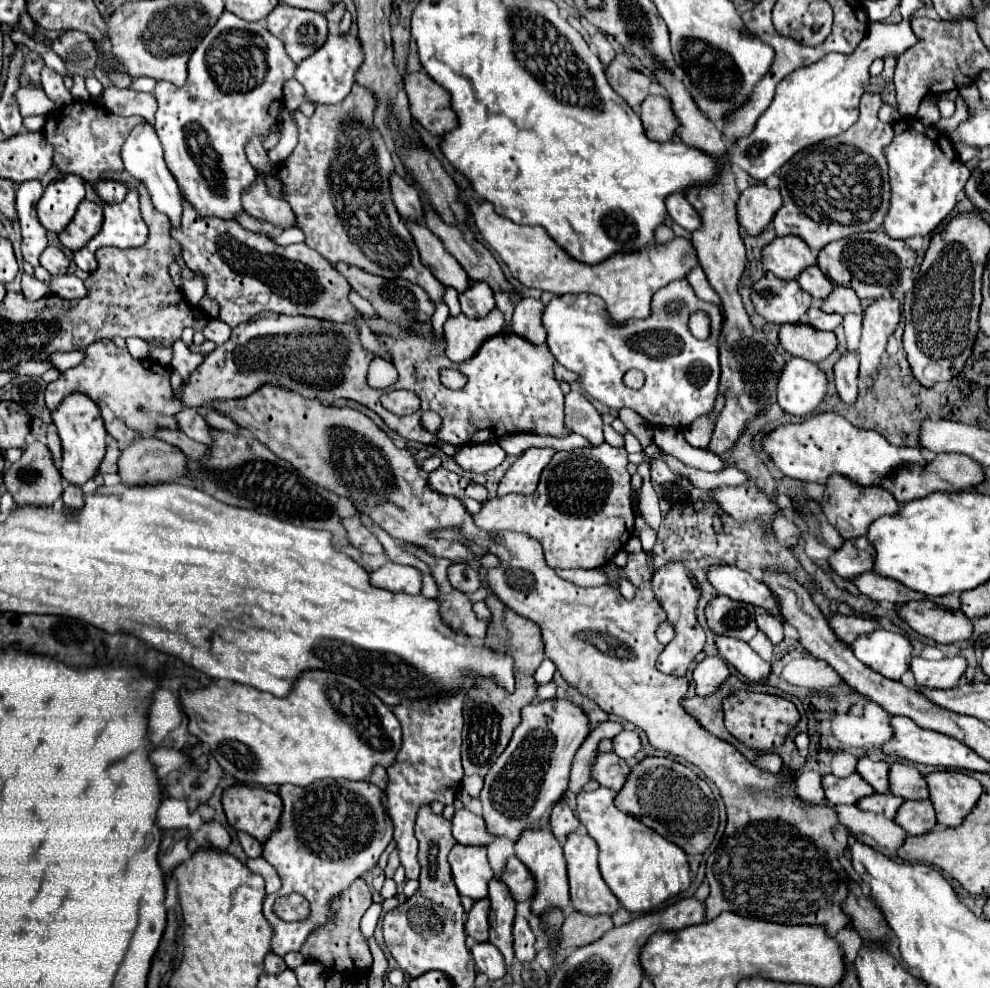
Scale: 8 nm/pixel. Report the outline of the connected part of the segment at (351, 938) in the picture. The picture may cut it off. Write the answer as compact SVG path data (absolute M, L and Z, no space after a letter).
M357 878L351 884L349 892L343 892L335 900L333 906L337 910L335 920L329 926L313 932L313 936L309 936L309 940L303 944L301 954L309 962L311 960L317 960L327 970L333 970L333 972L365 972L371 966L371 952L369 952L367 940L359 932L359 922L361 922L361 916L371 906L371 888L361 878Z

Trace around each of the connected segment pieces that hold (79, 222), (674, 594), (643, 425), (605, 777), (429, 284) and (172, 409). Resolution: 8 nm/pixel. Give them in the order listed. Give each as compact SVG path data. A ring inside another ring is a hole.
M83 200L69 226L59 234L59 240L65 248L75 252L77 248L85 246L85 242L89 242L93 234L99 232L101 224L103 224L103 208L95 202Z
M669 562L663 568L659 568L653 576L653 592L657 596L657 600L661 602L661 606L665 608L667 616L669 616L669 624L675 628L675 640L669 642L665 646L665 650L659 654L657 658L657 668L663 674L671 674L671 676L685 676L689 670L689 664L695 660L695 656L703 650L705 646L705 630L699 626L697 616L695 616L695 608L701 596L701 590L697 586L697 582L693 580L691 570L683 564L683 562Z
M623 408L623 410L619 410L619 420L637 436L637 440L641 442L643 448L653 440L653 426L647 420L639 418L637 412L631 412L629 408Z
M599 754L593 764L593 780L615 792L623 788L629 772L631 772L629 764L617 754Z
M355 84L343 102L331 106L317 106L311 118L303 116L301 112L293 112L299 126L299 144L291 152L291 156L277 166L277 178L283 184L285 200L295 214L295 226L305 232L305 242L309 244L309 248L315 248L321 256L333 260L333 264L351 264L369 274L377 274L389 280L405 278L425 288L429 298L435 304L441 304L445 286L435 280L435 276L421 264L413 236L405 228L405 222L393 204L389 178L395 172L395 164L383 136L373 124L375 108L377 98L373 96L373 92L365 86Z
M113 340L93 342L85 350L85 360L79 366L65 370L59 380L47 386L47 408L57 408L69 392L83 392L93 398L101 408L105 430L119 442L129 442L141 436L149 438L157 428L177 428L175 414L183 408L177 400L173 400L169 368L151 358L137 360L127 352L127 348L115 346Z

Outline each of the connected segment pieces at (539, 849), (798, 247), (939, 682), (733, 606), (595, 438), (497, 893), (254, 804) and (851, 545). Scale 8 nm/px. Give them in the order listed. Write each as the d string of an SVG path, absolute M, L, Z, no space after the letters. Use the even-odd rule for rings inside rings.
M525 830L521 838L515 842L515 854L535 878L535 896L531 900L531 912L535 916L541 916L551 908L565 910L569 906L569 884L567 884L567 868L559 840L547 830Z
M775 238L763 248L763 264L783 280L795 280L805 268L817 264L817 254L799 238Z
M963 656L943 660L925 660L925 658L911 660L911 672L915 674L917 686L927 688L955 688L965 670L967 660Z
M717 596L707 604L705 614L709 628L719 636L749 642L757 634L755 608L745 602L731 600L729 596Z
M577 390L569 392L565 396L565 426L573 432L573 434L579 434L583 438L589 440L591 446L599 446L603 444L603 420L601 420L601 414L595 410L595 406Z
M491 880L489 884L489 900L491 900L491 914L489 914L489 942L499 948L505 958L505 964L511 966L515 962L513 954L513 918L515 918L515 900L511 898L505 884L499 880Z
M245 784L231 786L223 792L223 808L227 822L239 830L251 834L255 840L265 844L277 830L283 802L279 794L263 788L249 788Z
M865 538L845 540L843 548L829 558L829 564L839 576L853 580L875 568L875 548Z

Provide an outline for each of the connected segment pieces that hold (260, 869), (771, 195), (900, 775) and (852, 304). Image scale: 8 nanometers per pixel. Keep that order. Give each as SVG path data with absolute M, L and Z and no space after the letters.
M255 858L255 860L247 860L247 866L255 872L261 874L265 884L267 884L267 894L275 894L281 888L281 880L275 872L275 868L265 860L265 858Z
M765 184L749 186L741 192L737 202L739 224L745 228L747 236L759 236L767 224L773 220L775 212L781 208L781 194L779 190L771 190Z
M891 764L889 792L903 800L925 800L929 796L925 778L911 764Z
M835 286L833 292L829 294L829 300L823 302L821 306L823 312L829 312L829 314L861 314L863 308L861 308L861 302L857 298L857 294L851 290L851 288L841 288L841 286Z

